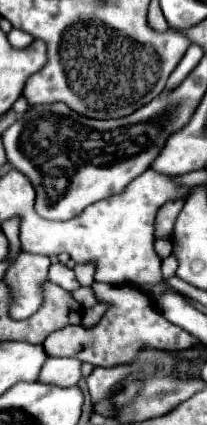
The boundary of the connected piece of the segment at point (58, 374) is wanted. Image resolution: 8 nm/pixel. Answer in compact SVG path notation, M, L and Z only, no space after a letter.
M48 357L48 361L44 363L38 375L38 383L56 385L56 387L74 387L82 377L80 365L82 361L76 361L72 357L58 357L58 359Z

